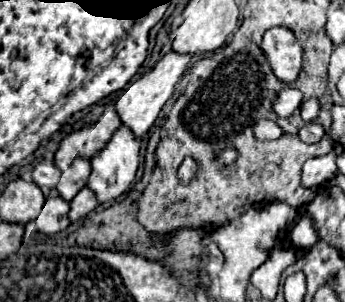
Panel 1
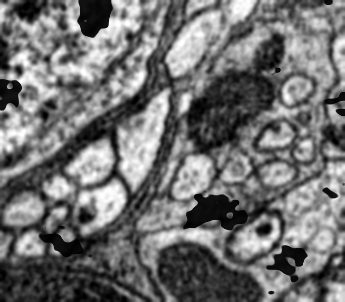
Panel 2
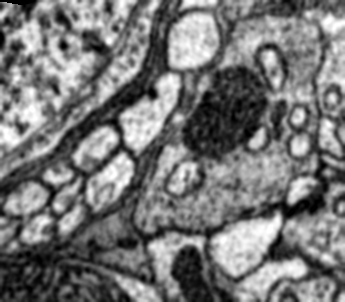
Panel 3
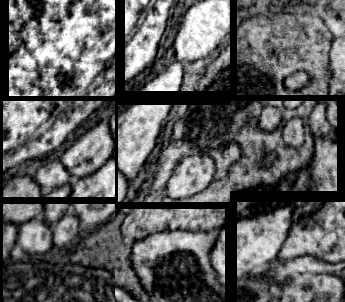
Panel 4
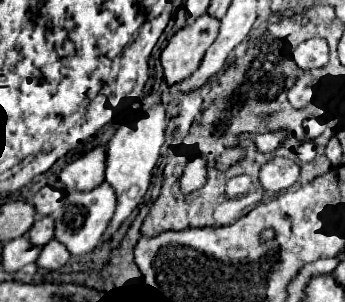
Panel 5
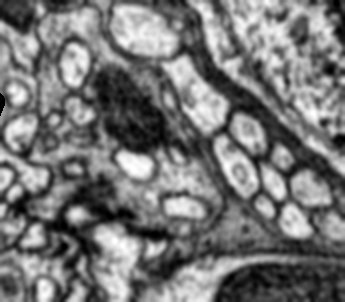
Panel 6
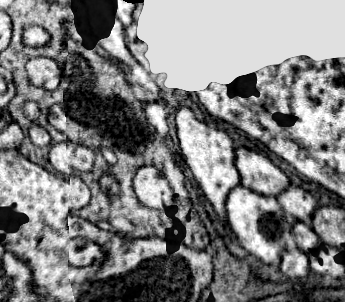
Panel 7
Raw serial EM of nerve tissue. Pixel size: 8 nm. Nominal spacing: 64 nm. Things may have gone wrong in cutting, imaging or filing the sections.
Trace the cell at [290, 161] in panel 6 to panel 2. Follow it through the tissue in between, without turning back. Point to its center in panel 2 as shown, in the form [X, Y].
[58, 189]

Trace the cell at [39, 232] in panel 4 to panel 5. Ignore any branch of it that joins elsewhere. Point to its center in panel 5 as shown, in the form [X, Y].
[17, 253]

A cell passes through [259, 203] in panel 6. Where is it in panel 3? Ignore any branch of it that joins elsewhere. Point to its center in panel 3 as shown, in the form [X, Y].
[74, 217]

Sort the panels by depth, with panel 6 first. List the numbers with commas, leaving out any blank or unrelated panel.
6, 1, 3, 4, 2, 7, 5

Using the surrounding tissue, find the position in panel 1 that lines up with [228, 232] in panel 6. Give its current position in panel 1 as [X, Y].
[121, 225]

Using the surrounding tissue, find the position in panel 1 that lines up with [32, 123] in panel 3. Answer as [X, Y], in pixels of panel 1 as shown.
[11, 132]

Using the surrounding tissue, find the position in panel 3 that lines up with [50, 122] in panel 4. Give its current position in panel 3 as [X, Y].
[49, 128]

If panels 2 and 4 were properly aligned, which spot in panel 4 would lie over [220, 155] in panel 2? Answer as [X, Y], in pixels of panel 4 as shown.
[225, 155]

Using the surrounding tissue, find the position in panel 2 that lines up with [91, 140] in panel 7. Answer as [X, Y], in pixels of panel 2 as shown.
[254, 124]

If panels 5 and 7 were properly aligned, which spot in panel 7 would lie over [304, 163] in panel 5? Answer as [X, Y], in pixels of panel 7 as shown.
[42, 148]

